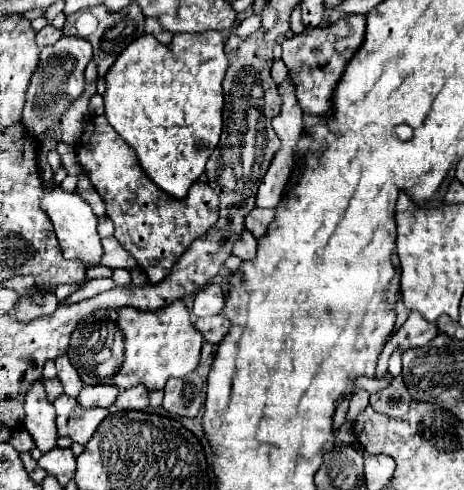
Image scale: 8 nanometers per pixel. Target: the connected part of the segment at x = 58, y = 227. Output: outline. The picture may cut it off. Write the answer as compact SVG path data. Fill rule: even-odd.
M43 153L37 155L37 167L39 167L41 181L45 185L45 193L43 193L43 199L41 199L41 209L51 219L51 223L55 227L55 235L57 235L57 241L61 245L63 257L65 259L81 259L87 267L99 265L101 255L103 255L103 247L101 247L101 239L97 235L97 217L93 215L89 203L85 203L85 199L81 199L81 195L67 193L59 185L53 183L53 169L49 167Z

